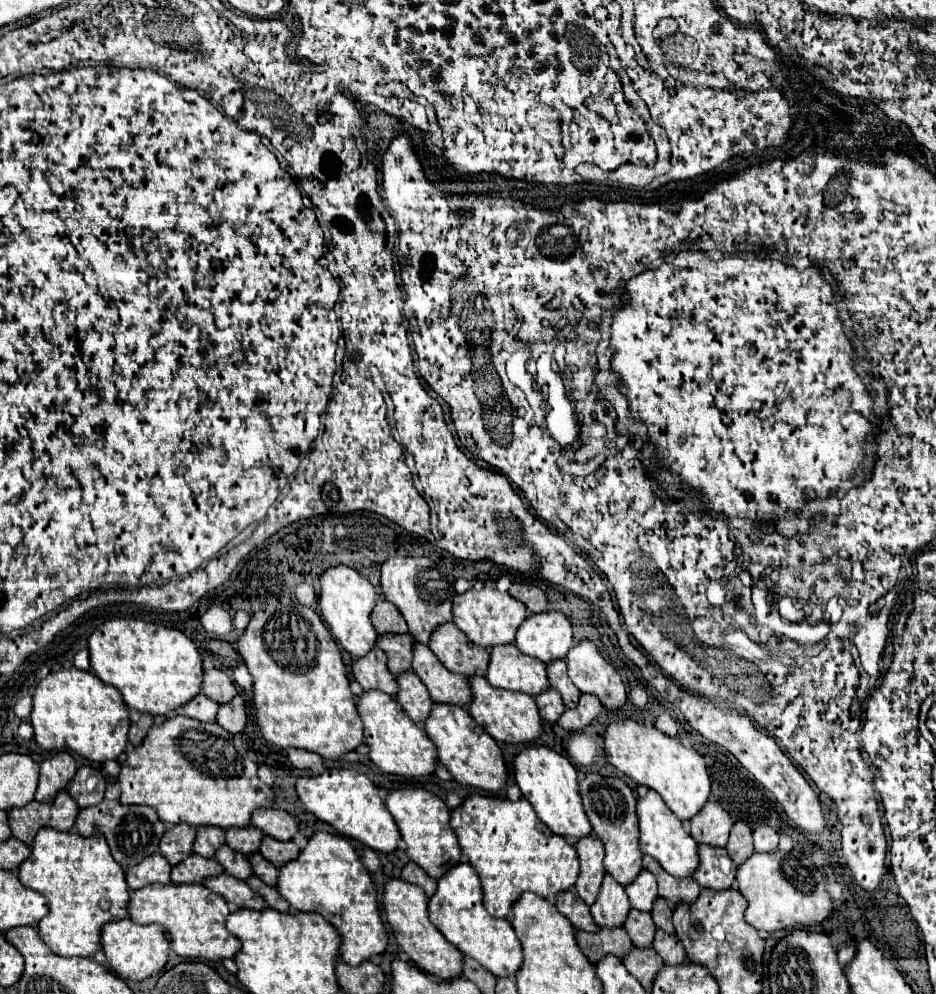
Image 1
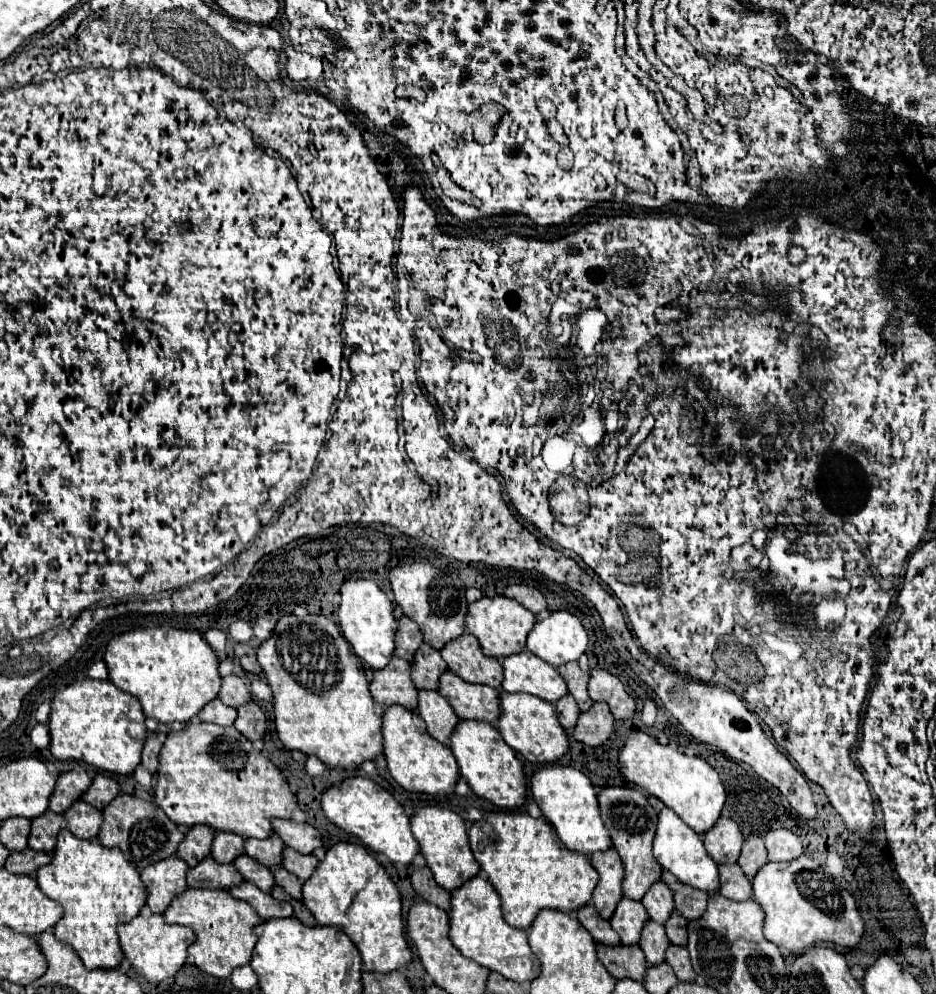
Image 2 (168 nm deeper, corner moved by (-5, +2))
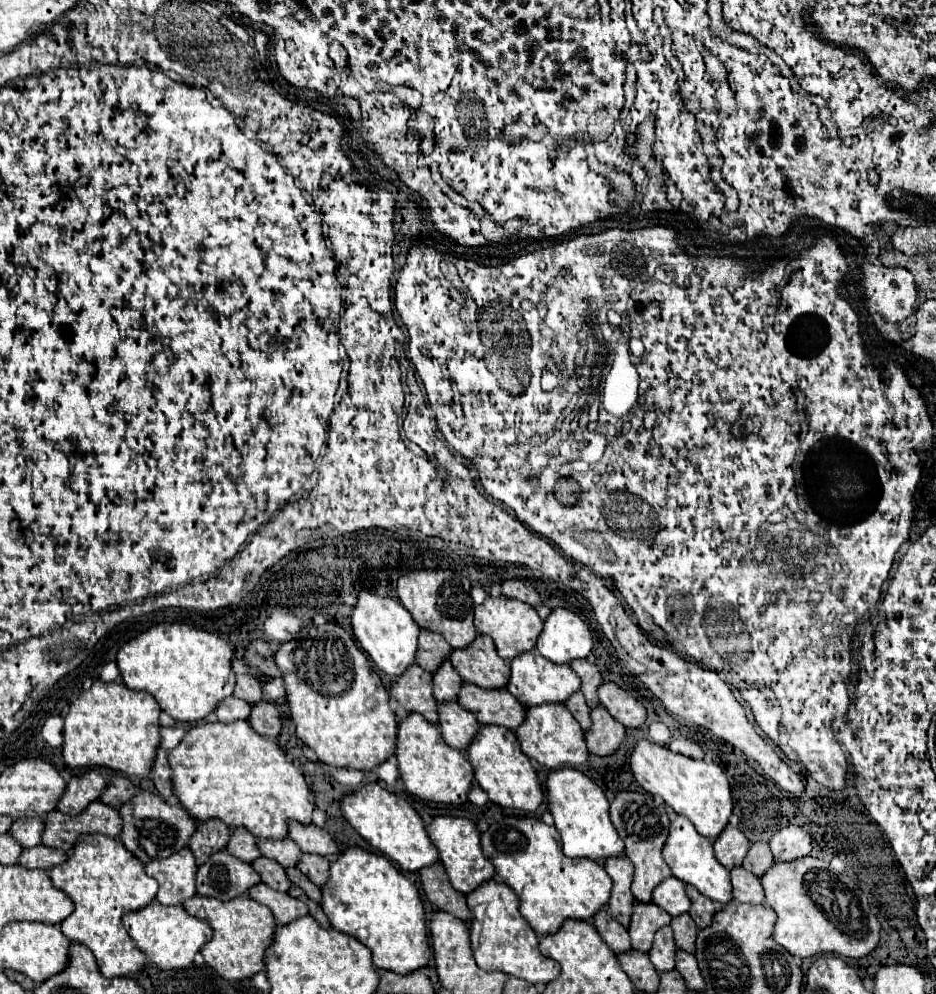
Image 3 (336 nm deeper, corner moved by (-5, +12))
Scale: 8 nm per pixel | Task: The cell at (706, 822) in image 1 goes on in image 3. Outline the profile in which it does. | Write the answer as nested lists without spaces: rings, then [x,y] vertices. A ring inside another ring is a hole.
[[[731,825],[713,843],[717,861],[727,869],[739,867],[749,851],[749,847],[751,847],[751,843],[747,841],[747,837],[737,827],[731,827]]]

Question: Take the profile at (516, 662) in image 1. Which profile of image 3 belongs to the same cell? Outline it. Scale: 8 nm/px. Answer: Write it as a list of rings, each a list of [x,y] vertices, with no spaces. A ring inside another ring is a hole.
[[[529,651],[519,655],[511,661],[511,681],[507,685],[507,691],[519,699],[525,707],[537,707],[545,703],[565,703],[573,693],[577,693],[581,687],[581,679],[575,675],[575,671],[569,665],[555,665],[549,659],[543,659],[537,651]]]

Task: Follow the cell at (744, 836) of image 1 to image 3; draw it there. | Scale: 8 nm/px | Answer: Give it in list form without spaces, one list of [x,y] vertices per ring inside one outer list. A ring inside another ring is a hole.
[[[753,843],[745,861],[743,861],[743,867],[747,871],[751,871],[753,875],[757,877],[763,877],[765,871],[775,863],[771,851],[769,851],[769,845],[767,843]]]

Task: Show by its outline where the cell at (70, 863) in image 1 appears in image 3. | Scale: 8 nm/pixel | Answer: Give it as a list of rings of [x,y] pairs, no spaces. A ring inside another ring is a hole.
[[[91,835],[71,849],[69,859],[49,871],[53,885],[65,891],[73,903],[75,911],[61,923],[61,931],[75,943],[89,947],[99,963],[99,969],[107,977],[131,977],[145,969],[145,953],[137,949],[133,939],[123,929],[121,917],[131,911],[147,907],[159,885],[145,873],[145,865],[131,855],[119,839],[107,835]]]

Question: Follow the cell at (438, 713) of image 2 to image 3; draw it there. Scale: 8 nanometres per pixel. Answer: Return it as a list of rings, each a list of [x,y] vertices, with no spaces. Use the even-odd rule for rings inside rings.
[[[439,703],[439,729],[447,745],[467,751],[481,725],[477,725],[477,717],[459,703]]]

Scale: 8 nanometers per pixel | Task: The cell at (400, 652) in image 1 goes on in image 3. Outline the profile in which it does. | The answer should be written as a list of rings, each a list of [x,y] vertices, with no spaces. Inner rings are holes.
[[[451,661],[443,663],[443,667],[439,667],[439,671],[433,675],[433,691],[439,703],[445,701],[457,701],[459,689],[465,681],[461,679],[461,675],[455,671],[455,667],[451,665]]]

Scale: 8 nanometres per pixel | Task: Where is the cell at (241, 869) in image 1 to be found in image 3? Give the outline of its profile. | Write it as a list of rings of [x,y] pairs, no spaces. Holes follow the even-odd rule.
[[[259,857],[253,865],[255,865],[255,871],[261,875],[265,885],[269,885],[281,893],[287,893],[291,889],[291,881],[287,879],[287,873],[279,863],[275,863],[267,857]]]

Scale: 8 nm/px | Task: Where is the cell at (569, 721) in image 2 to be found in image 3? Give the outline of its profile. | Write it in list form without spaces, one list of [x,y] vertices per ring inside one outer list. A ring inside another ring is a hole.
[[[577,691],[571,699],[567,699],[565,707],[573,713],[573,717],[579,721],[579,725],[587,731],[591,727],[591,717],[589,717],[589,707],[585,703],[585,697],[581,691]]]

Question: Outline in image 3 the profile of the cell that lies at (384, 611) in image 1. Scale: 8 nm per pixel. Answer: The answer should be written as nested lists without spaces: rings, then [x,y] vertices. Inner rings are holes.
[[[421,631],[417,665],[423,667],[429,673],[435,673],[443,665],[443,661],[449,659],[451,651],[453,651],[453,647],[441,635],[435,635],[435,633],[429,633],[429,631]]]

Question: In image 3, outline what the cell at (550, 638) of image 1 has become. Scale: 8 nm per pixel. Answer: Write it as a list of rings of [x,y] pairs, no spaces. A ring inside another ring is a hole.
[[[553,609],[537,639],[537,651],[553,663],[571,663],[591,653],[593,639],[589,627],[567,609]]]

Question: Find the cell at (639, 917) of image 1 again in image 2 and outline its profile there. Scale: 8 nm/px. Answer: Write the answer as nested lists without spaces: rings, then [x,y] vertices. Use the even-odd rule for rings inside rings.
[[[647,921],[643,925],[641,931],[641,939],[639,939],[639,947],[643,949],[649,965],[657,965],[661,961],[665,961],[665,949],[669,945],[669,939],[665,935],[663,925],[655,923],[655,921]]]

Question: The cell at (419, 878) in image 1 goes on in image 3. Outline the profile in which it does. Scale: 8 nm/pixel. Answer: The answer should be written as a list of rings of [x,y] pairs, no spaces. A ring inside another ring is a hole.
[[[431,865],[431,867],[421,869],[419,873],[421,873],[421,883],[423,883],[427,899],[439,911],[447,911],[447,913],[459,917],[461,921],[465,921],[469,925],[473,915],[471,915],[471,911],[467,907],[465,895],[453,889],[445,867],[443,865]]]

